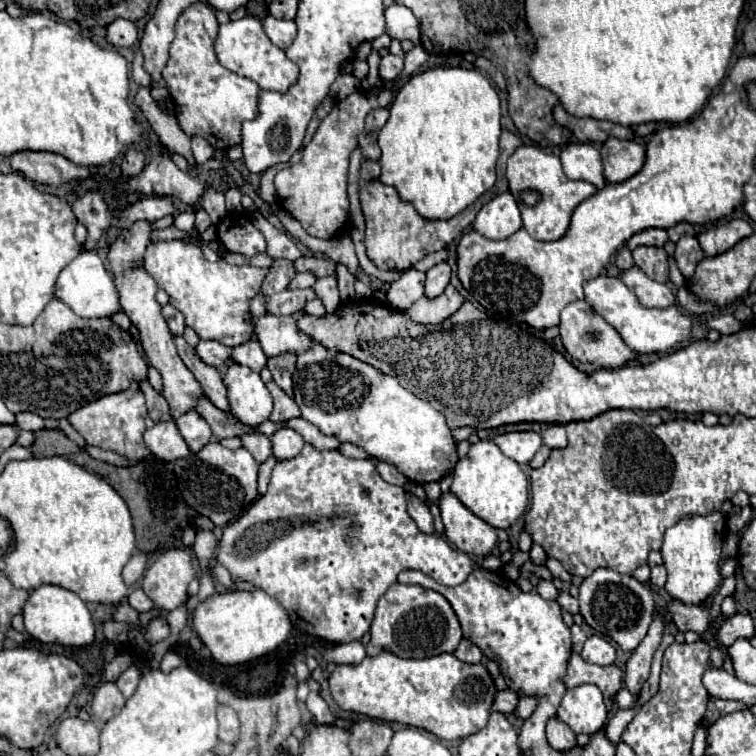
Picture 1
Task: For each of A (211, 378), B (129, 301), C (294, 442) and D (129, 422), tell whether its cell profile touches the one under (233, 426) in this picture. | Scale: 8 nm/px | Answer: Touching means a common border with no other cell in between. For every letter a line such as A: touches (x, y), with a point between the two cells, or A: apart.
A: touches (216, 406)
B: touches (196, 401)
C: apart
D: apart

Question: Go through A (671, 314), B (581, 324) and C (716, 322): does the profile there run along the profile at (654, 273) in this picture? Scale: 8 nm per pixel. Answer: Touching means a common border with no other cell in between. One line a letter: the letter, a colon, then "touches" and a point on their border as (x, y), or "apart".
A: apart
B: apart
C: apart

